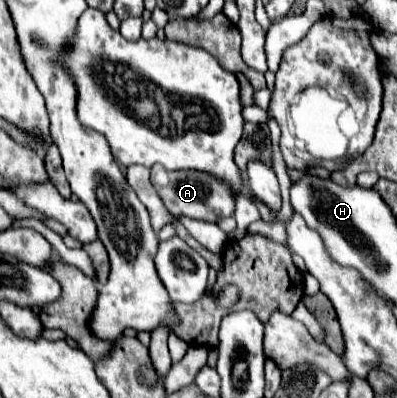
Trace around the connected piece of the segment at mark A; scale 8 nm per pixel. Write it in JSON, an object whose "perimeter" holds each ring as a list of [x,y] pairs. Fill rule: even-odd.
{"perimeter":[[[156,164],[152,168],[152,184],[166,208],[176,216],[184,214],[190,218],[216,222],[220,216],[234,214],[234,196],[230,196],[230,188],[226,188],[226,184],[218,184],[212,176],[202,176],[202,172],[170,172]]]}

